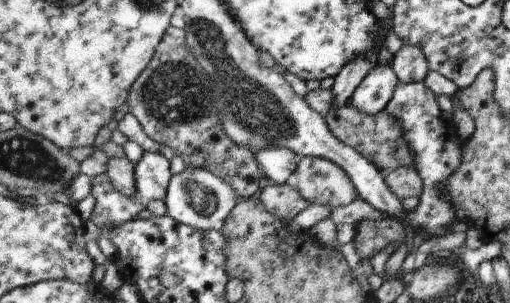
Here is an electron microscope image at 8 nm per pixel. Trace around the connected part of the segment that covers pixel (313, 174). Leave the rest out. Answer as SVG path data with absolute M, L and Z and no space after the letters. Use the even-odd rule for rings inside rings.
M301 157L296 170L296 190L310 205L326 204L331 209L355 201L351 178L335 162L322 157Z

